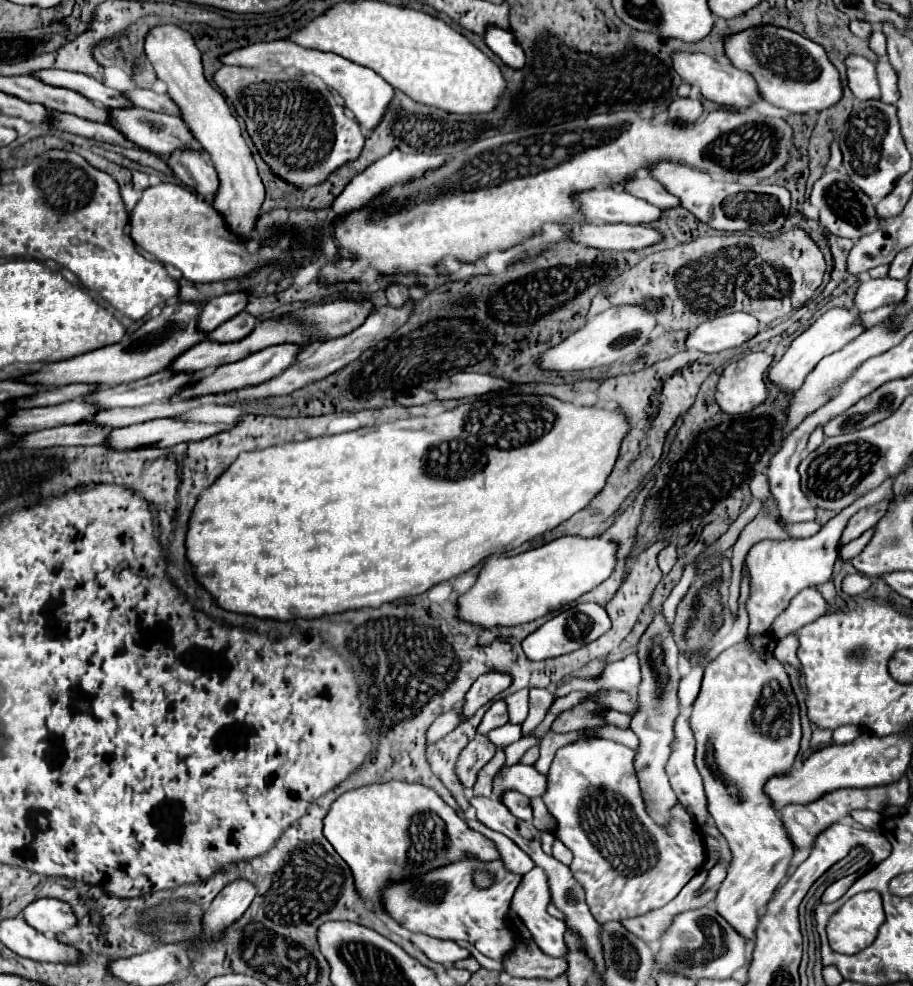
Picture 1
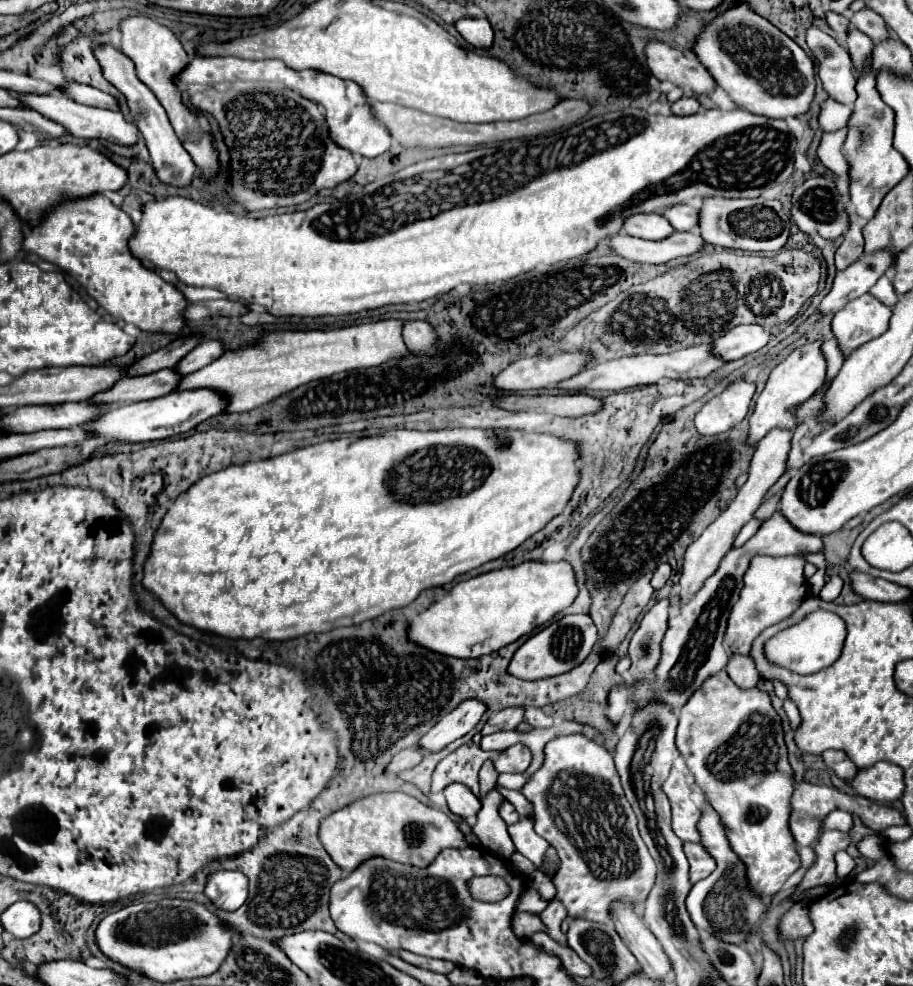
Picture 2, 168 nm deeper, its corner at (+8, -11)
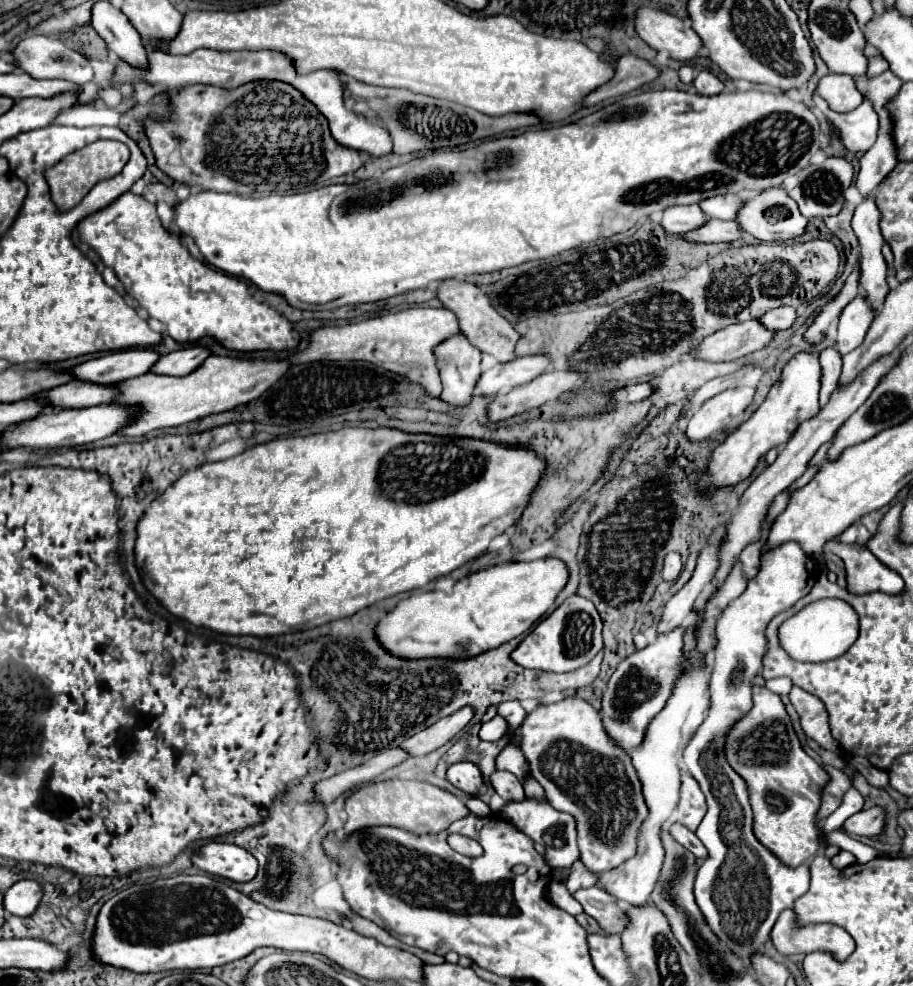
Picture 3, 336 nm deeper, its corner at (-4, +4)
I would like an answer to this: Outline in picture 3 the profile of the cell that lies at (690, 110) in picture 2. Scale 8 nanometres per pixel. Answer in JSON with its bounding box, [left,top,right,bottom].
[692,70,724,96]

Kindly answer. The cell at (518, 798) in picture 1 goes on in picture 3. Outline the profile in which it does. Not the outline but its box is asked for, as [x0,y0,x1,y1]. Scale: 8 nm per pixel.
[490,770,526,802]

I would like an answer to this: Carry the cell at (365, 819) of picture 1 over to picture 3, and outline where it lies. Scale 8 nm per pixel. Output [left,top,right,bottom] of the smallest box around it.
[344,780,470,836]

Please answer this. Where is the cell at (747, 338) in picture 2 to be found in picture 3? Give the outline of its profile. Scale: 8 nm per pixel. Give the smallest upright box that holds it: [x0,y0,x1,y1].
[758,306,796,332]

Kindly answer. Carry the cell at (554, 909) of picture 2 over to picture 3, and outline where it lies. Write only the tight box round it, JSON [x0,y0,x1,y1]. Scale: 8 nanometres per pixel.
[566,860,598,894]

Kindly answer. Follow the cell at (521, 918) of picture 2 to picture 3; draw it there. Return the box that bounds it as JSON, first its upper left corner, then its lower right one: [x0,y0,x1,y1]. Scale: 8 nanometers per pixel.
[574,912,602,934]

